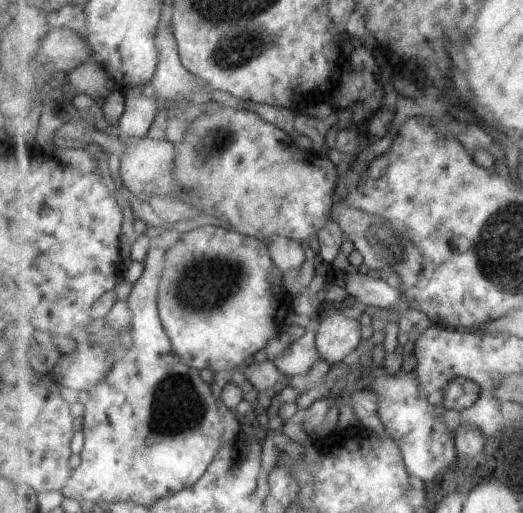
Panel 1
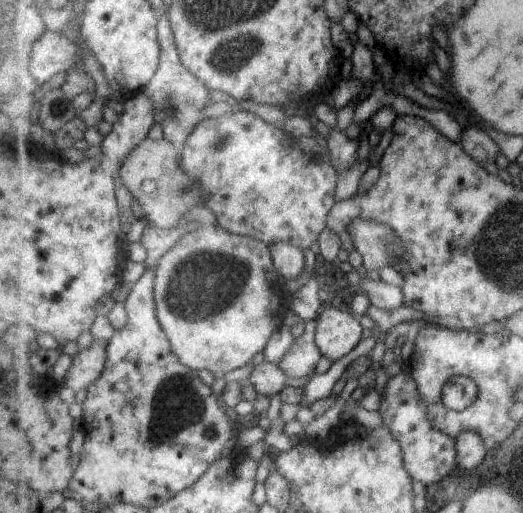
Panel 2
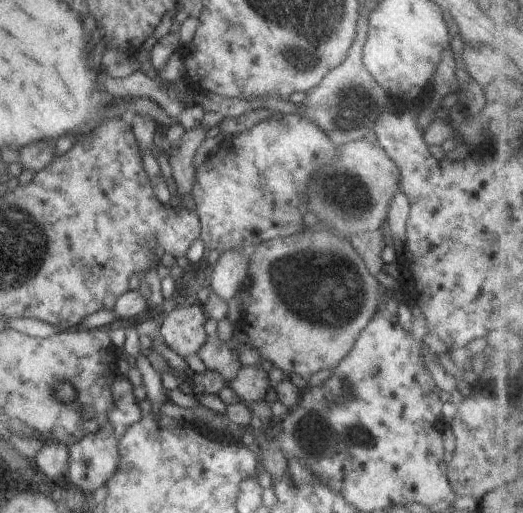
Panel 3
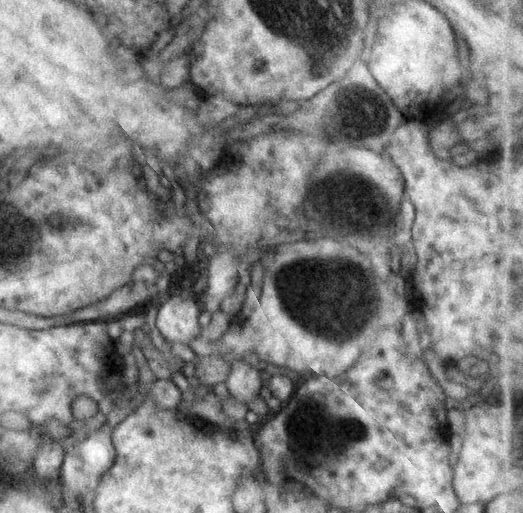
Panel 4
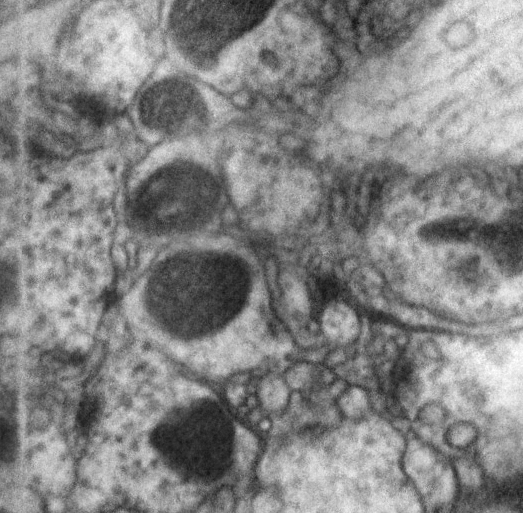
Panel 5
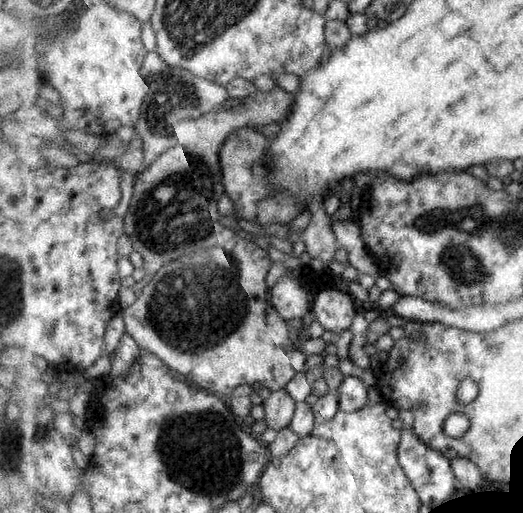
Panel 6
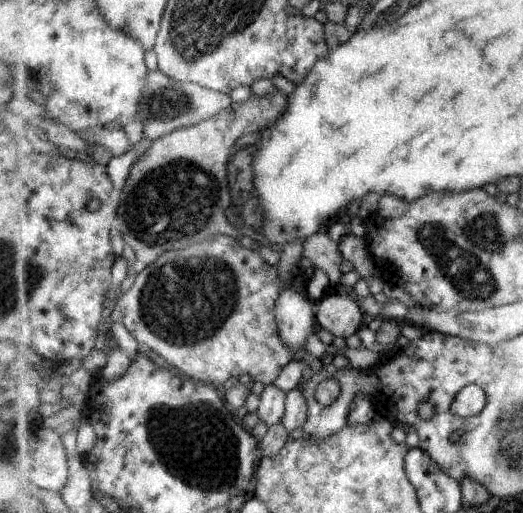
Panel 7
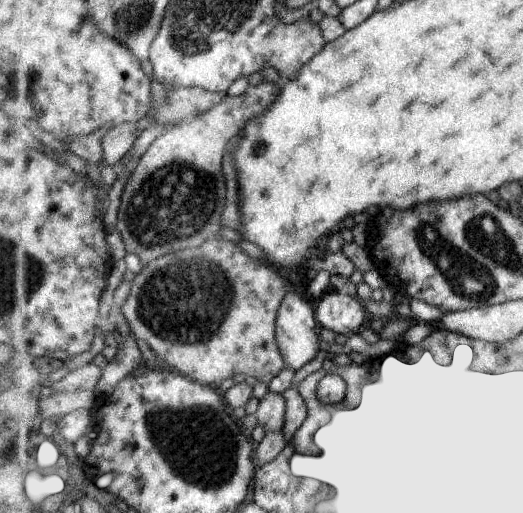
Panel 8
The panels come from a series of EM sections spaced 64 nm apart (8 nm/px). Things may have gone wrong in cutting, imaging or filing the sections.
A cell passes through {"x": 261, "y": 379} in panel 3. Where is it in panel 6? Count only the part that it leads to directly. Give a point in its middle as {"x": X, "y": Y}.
{"x": 280, "y": 409}

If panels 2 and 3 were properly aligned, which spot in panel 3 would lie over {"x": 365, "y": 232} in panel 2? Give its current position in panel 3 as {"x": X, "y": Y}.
{"x": 157, "y": 232}

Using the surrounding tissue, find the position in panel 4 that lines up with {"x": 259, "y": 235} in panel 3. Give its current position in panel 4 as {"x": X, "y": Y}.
{"x": 265, "y": 242}

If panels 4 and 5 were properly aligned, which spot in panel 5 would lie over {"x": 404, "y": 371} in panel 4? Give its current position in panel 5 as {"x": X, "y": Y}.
{"x": 124, "y": 364}

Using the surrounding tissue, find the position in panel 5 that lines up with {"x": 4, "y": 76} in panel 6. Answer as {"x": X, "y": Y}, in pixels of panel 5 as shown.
{"x": 0, "y": 66}

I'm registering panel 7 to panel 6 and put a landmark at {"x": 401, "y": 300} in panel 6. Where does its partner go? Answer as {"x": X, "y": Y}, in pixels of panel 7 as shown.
{"x": 406, "y": 310}

